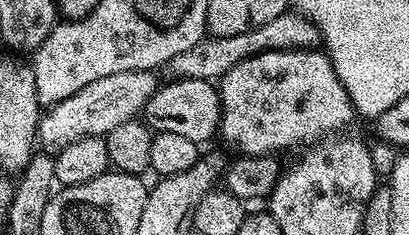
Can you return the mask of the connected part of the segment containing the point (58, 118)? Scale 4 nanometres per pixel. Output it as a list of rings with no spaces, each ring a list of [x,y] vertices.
[[[131,70],[114,72],[114,76],[102,76],[102,80],[94,80],[94,84],[86,84],[86,88],[74,92],[74,96],[51,107],[41,117],[38,127],[39,145],[45,151],[59,152],[65,146],[74,144],[74,140],[107,136],[111,130],[118,128],[118,124],[126,124],[126,120],[137,117],[143,111],[144,105],[150,96],[154,96],[158,87],[156,76],[151,70]]]

